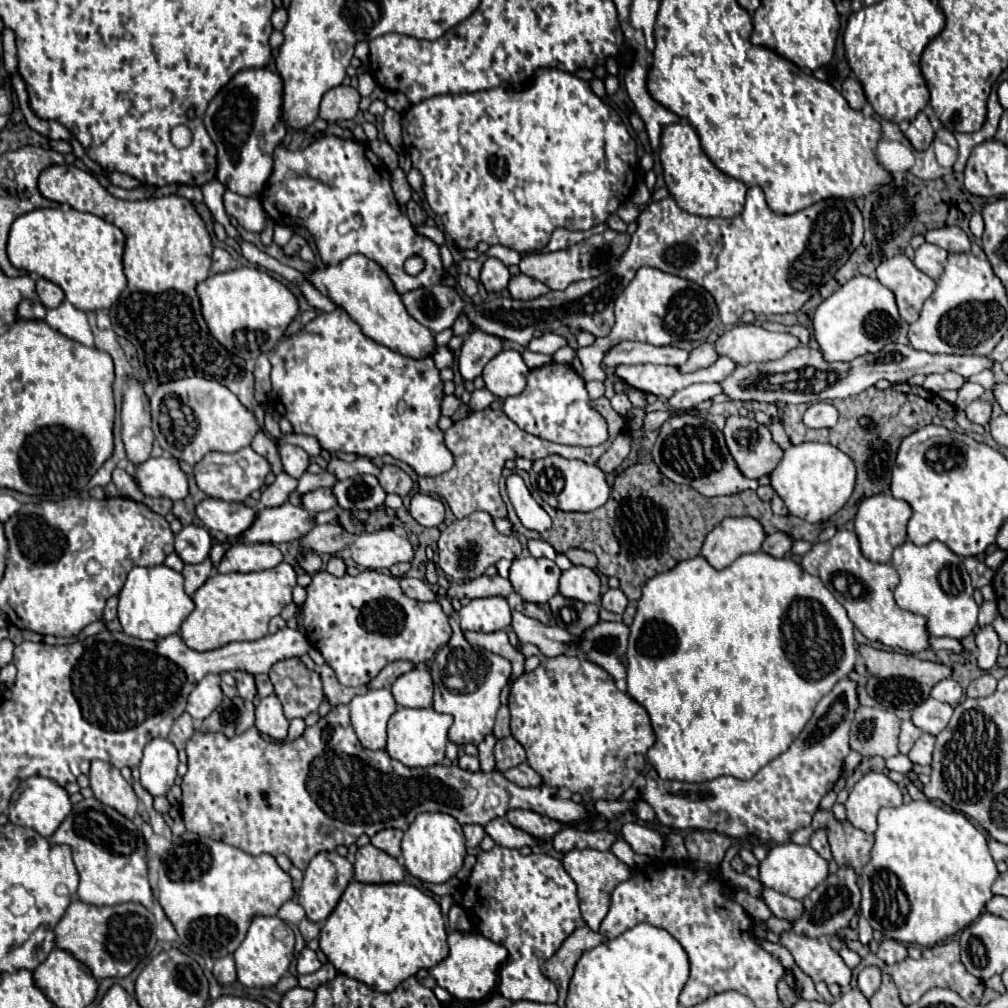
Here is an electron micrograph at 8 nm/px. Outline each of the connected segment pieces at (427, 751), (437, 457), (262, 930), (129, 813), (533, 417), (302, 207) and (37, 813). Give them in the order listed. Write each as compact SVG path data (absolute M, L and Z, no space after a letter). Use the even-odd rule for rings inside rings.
M397 708L387 724L387 752L391 758L403 762L405 766L433 766L445 758L445 744L447 744L447 730L453 724L451 716L439 714L433 708Z
M337 308L333 312L317 312L297 334L283 340L269 360L273 366L269 402L281 416L287 412L285 418L293 424L293 432L315 436L331 454L347 452L367 458L389 454L407 462L419 476L437 476L453 466L453 454L447 450L443 432L437 426L443 382L431 358L411 360L373 342L343 308Z
M255 916L245 940L241 946L233 952L235 968L237 968L237 980L247 986L247 988L265 988L265 986L275 986L283 974L289 970L291 958L293 958L293 944L295 936L293 930L279 920L277 916Z
M93 760L89 780L91 780L91 790L95 792L95 798L99 802L115 808L117 812L121 812L131 820L135 818L139 800L131 784L121 776L121 772L115 766L101 760Z
M547 364L527 374L527 388L503 404L505 414L525 432L543 440L571 446L599 446L607 440L607 422L589 406L589 396L581 376L567 364Z
M329 136L329 138L319 138L305 150L287 152L283 148L283 162L275 162L267 188L261 194L261 204L265 212L269 214L269 218L275 220L277 224L305 226L315 238L323 264L339 264L351 254L363 254L369 260L375 260L389 274L399 294L405 294L409 290L423 288L423 286L429 288L437 284L443 276L443 264L441 264L437 244L425 236L417 236L409 218L399 212L399 204L391 190L389 170L371 152L371 148L365 142ZM413 254L419 254L427 262L425 270L419 276L409 276L403 270L403 262Z
M33 776L33 778L27 778L19 786L15 796L11 798L11 804L9 804L9 822L17 824L17 826L33 828L43 838L51 838L53 832L59 828L59 824L65 820L65 816L69 812L71 812L71 802L69 802L69 794L65 792L65 788L59 786L57 782L49 780L49 778Z

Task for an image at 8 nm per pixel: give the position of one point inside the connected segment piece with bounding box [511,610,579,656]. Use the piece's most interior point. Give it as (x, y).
(551, 640)

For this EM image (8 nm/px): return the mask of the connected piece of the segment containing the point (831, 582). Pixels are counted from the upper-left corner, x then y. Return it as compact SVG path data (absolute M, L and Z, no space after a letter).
M839 530L831 540L817 542L811 552L807 552L801 560L801 566L819 576L825 588L841 602L847 610L851 622L875 642L881 642L891 648L903 648L911 654L929 650L929 632L927 632L927 618L919 614L911 614L901 610L895 604L893 588L899 584L899 574L891 564L875 564L861 554L859 540L855 532Z

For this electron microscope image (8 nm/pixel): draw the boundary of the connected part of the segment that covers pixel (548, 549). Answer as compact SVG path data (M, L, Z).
M529 540L527 542L527 548L529 552L535 556L535 558L549 558L549 560L555 560L555 550L551 544L543 542L543 540Z

